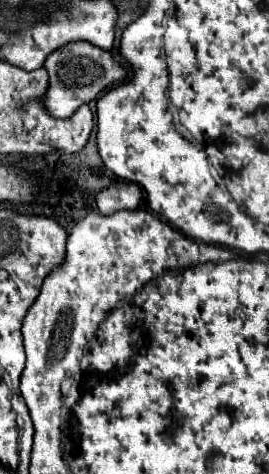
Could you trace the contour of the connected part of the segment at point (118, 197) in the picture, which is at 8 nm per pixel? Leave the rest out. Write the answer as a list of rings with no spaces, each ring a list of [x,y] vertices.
[[[116,182],[104,188],[96,196],[96,206],[100,214],[114,214],[120,210],[136,210],[142,198],[142,190],[132,182]]]

